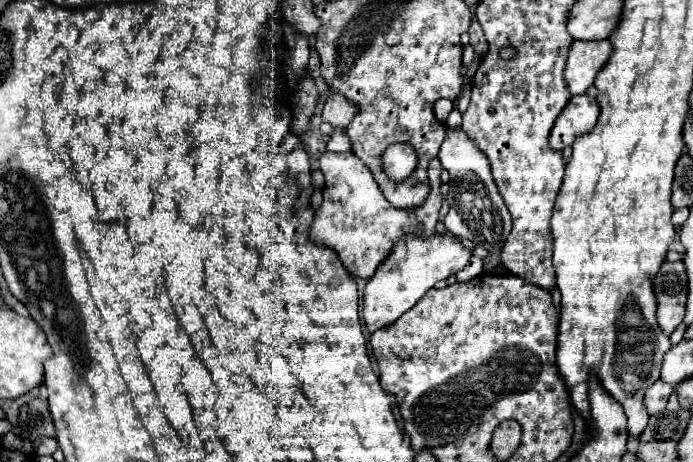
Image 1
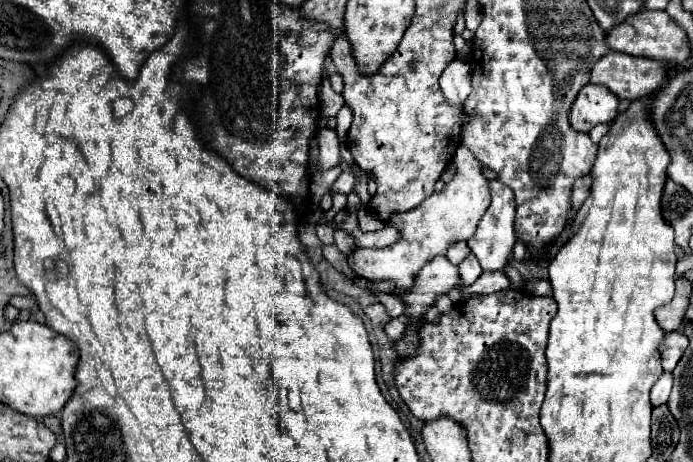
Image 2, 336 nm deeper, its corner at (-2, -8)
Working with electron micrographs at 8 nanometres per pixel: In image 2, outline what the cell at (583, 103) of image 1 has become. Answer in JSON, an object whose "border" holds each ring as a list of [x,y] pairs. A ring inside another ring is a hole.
{"border":[[[587,83],[569,111],[569,125],[575,131],[589,133],[599,123],[611,123],[617,115],[617,105],[619,99],[607,87]]]}

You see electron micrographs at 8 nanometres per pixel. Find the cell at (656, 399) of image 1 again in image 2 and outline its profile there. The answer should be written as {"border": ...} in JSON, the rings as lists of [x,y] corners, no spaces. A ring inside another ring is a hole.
{"border":[[[665,371],[659,377],[659,381],[653,385],[653,389],[651,389],[651,403],[653,403],[653,407],[667,403],[671,387],[673,387],[673,375],[669,371]]]}

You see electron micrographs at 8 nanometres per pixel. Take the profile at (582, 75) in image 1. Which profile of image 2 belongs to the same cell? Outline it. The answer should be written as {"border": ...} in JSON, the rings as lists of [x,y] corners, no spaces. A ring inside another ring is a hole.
{"border":[[[611,51],[593,65],[591,83],[605,85],[619,99],[633,101],[661,87],[665,73],[665,63],[657,59]]]}

